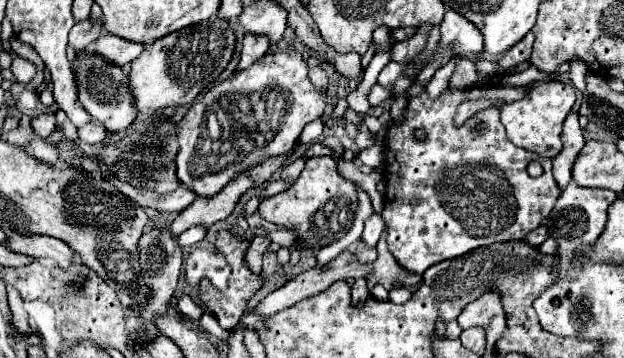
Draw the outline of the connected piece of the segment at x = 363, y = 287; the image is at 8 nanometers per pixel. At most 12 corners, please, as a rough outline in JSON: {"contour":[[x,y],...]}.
{"contour":[[365,278],[355,280],[351,296],[355,304],[369,298],[369,288]]}

